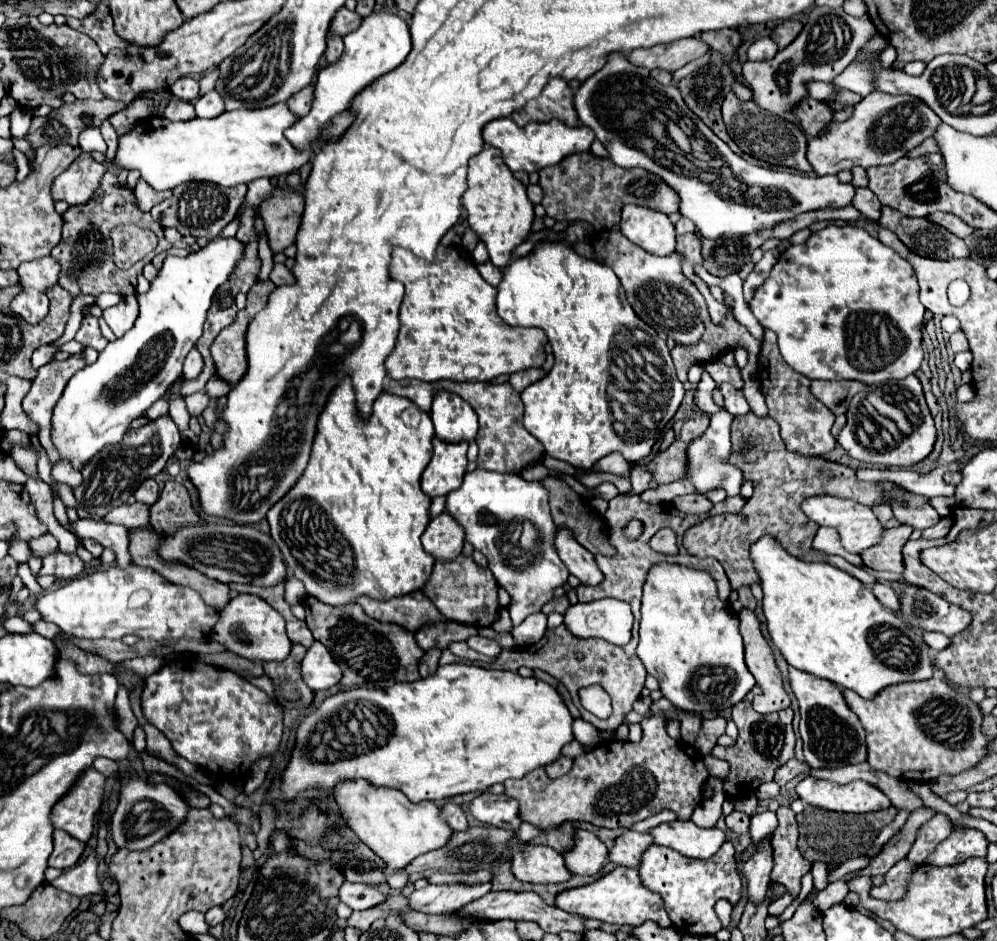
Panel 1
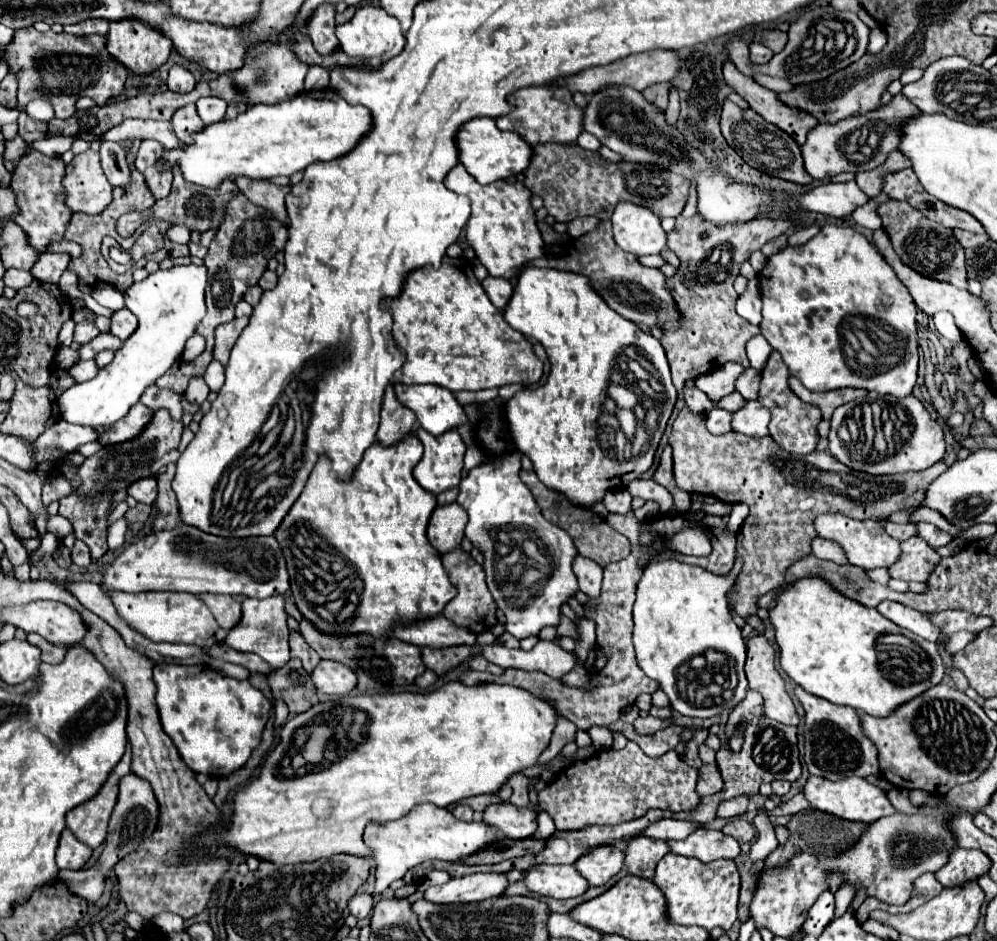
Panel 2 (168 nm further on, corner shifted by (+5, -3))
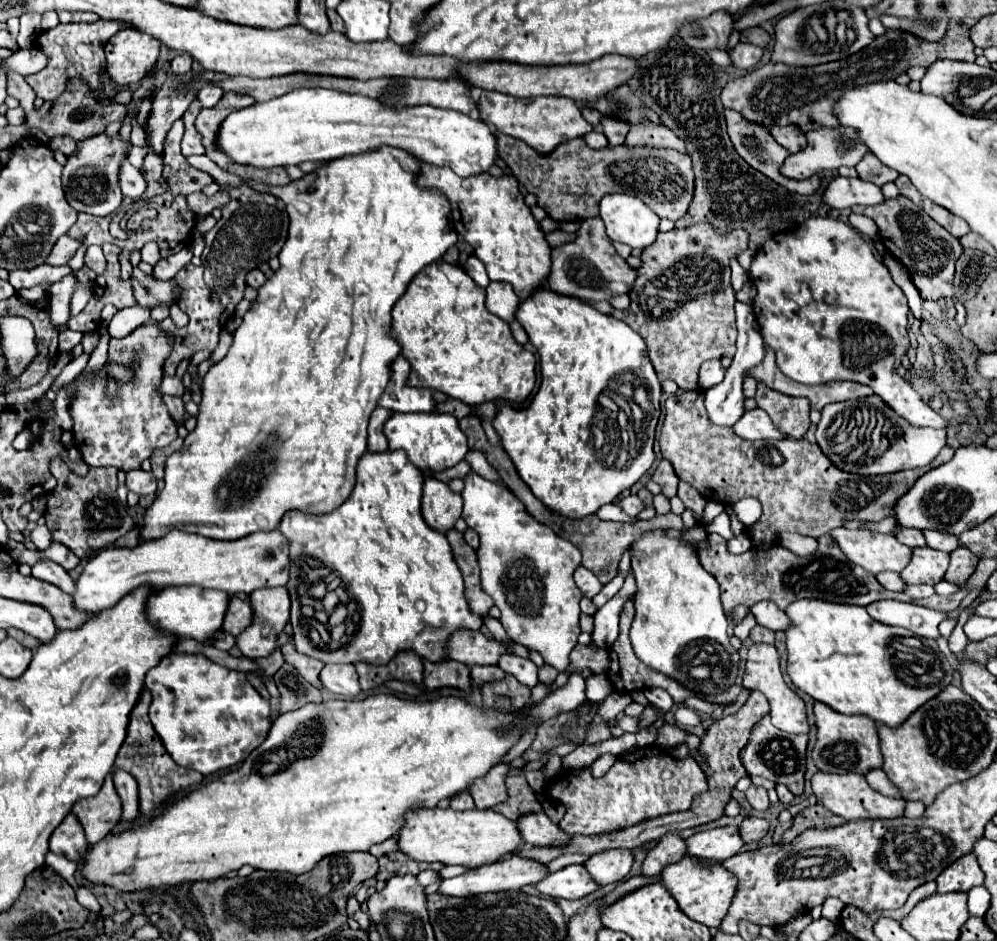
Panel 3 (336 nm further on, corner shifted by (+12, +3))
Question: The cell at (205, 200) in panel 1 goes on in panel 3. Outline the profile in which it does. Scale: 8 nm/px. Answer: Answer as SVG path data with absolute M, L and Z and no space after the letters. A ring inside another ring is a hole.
M174 121L172 129L164 141L164 179L168 183L168 193L158 195L154 201L160 205L170 205L176 195L190 195L202 191L202 187L210 185L212 179L204 171L194 169L186 157L180 153L180 141L184 135L184 121Z

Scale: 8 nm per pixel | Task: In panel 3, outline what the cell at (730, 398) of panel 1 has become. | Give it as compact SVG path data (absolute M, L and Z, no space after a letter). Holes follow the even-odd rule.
M754 409L754 411L746 411L744 417L734 425L736 435L748 439L748 441L756 441L756 439L786 439L784 433L780 433L774 423L770 421L768 413L762 409Z

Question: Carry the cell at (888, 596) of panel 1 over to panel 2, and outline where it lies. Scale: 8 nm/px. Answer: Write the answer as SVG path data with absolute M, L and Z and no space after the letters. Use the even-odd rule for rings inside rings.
M881 601L877 605L877 611L881 615L885 615L887 619L891 619L893 623L897 623L899 627L905 627L909 631L913 631L915 635L927 639L927 641L937 641L939 639L939 629L919 611L915 609L909 609L901 603L895 603L895 601Z

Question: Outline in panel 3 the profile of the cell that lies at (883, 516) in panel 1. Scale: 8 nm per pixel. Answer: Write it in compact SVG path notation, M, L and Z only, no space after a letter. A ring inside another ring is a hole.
M900 529L896 531L896 539L908 547L926 547L924 535L918 529Z

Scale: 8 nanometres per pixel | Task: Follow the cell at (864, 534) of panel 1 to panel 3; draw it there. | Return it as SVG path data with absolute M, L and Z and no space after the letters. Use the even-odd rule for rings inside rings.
M838 527L832 531L832 537L852 563L860 565L872 575L880 571L900 573L912 559L912 549L896 541L892 533L882 535L864 529L850 531Z

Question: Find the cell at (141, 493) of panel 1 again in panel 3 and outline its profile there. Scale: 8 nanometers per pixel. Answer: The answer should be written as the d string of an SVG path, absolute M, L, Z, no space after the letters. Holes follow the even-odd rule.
M134 469L126 473L126 487L138 495L150 495L156 493L158 483L152 473L146 473L142 469Z

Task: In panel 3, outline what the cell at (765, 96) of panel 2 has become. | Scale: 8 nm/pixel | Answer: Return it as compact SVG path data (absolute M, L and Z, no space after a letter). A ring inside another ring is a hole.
M790 125L788 129L786 127L772 127L772 137L784 147L784 149L788 149L788 153L798 153L800 149L804 149L804 145L806 145L806 137L804 137L804 133L796 127L796 125Z

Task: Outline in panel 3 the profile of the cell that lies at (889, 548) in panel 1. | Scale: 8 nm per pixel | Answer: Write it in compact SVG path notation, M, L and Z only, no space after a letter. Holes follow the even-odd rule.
M916 547L912 561L900 573L908 585L936 585L944 579L950 555L930 547Z

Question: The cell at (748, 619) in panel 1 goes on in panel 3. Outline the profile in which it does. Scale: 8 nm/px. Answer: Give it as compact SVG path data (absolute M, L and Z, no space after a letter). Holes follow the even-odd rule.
M766 643L750 645L742 685L744 685L744 689L750 689L750 691L758 689L768 697L768 701L770 701L770 717L772 717L774 727L778 727L778 729L782 729L786 733L808 733L810 731L804 701L784 683L784 677L782 677L782 671L780 671L780 655L778 655L774 645L766 645Z

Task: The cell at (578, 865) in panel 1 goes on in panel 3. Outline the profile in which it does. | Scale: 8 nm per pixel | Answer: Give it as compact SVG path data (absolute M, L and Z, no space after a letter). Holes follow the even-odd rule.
M610 849L592 855L584 863L584 867L598 885L608 885L626 879L632 869L632 863L634 855L630 849Z

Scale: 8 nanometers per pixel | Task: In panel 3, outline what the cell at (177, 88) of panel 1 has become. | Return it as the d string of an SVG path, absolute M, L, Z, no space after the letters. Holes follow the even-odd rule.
M182 53L182 55L176 55L172 59L172 71L176 77L184 77L190 73L190 67L192 67L192 57L188 57L188 53Z

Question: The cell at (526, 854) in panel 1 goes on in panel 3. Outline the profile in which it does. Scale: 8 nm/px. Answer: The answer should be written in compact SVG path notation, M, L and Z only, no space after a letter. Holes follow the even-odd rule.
M570 865L542 879L536 889L552 899L582 899L598 889L584 865Z

